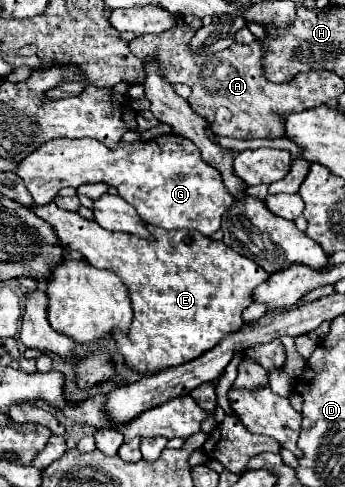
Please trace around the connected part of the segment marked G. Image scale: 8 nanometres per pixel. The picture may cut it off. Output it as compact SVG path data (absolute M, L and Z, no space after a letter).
M168 134L148 142L134 142L134 144L120 142L114 150L106 148L102 142L96 142L92 138L78 138L78 140L56 138L44 142L38 150L28 154L16 168L16 174L24 180L36 204L50 202L64 186L78 188L80 184L106 182L108 186L116 186L118 194L126 202L130 202L138 210L140 218L144 218L148 224L160 226L164 230L182 230L182 228L198 230L204 236L212 236L220 228L224 210L234 202L234 196L224 188L220 172L202 160L200 152L188 138L182 138L178 134Z

